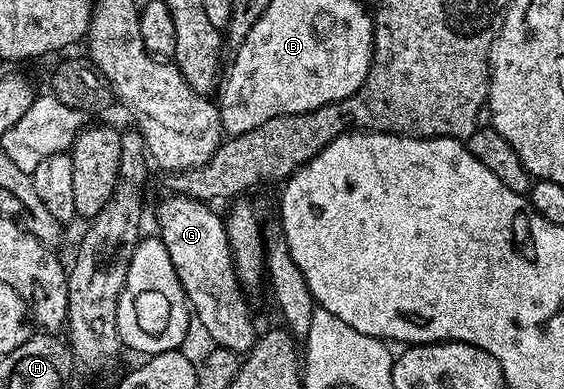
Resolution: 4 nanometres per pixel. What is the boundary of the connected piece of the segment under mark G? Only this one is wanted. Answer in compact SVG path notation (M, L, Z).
M174 194L166 197L159 204L155 216L159 219L157 235L163 241L163 248L169 250L169 262L173 262L173 270L177 270L177 278L183 287L183 293L187 296L187 303L193 313L194 319L207 331L207 336L212 345L220 348L228 348L236 354L246 354L255 347L257 331L251 321L251 310L247 306L244 289L239 282L239 276L235 273L235 263L231 257L231 247L227 237L227 225L222 215L214 212L210 203L202 200L194 200L188 196Z

